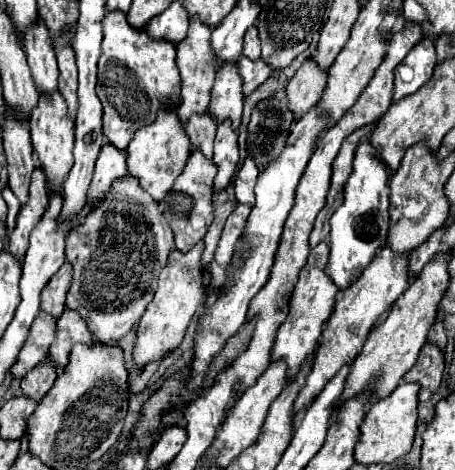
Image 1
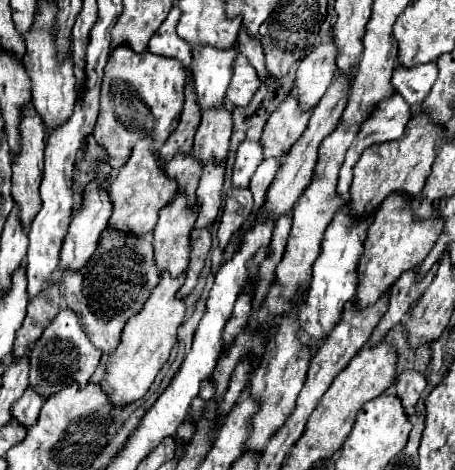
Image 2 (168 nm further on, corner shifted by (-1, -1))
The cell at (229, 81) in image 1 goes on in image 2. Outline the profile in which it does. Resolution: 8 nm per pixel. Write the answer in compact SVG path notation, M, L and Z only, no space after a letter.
M222 103L218 107L210 107L202 113L202 123L198 127L192 153L206 159L226 159L232 137L232 111Z

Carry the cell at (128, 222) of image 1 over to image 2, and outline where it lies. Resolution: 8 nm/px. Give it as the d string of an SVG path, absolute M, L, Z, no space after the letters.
M108 225L100 235L92 259L88 259L88 263L78 271L70 269L56 273L56 279L62 283L66 305L80 317L80 323L94 347L104 353L112 353L120 343L128 317L136 315L144 307L152 289L160 281L160 271L154 261L152 233L136 237L110 229Z

